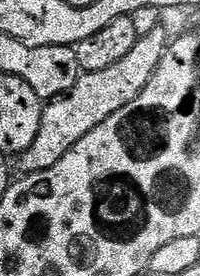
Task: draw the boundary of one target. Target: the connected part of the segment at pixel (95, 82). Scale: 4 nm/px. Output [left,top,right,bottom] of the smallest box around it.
[19,25,170,174]

